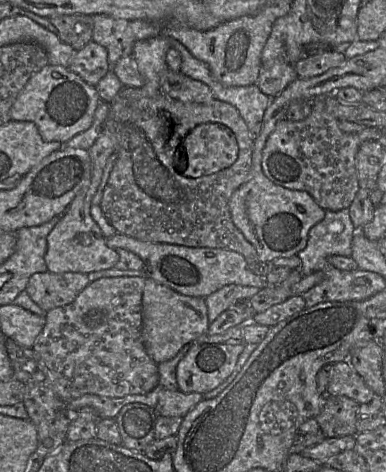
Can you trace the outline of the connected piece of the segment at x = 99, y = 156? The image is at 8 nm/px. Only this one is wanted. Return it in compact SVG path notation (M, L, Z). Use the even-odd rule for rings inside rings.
M101 131L87 151L92 163L90 181L76 195L68 208L58 215L59 220L47 237L44 258L48 272L88 274L114 268L119 261L117 251L106 245L106 237L91 216L92 199L101 184L107 160L115 152L115 143L105 132Z

